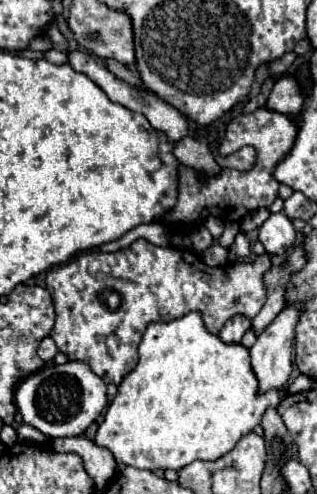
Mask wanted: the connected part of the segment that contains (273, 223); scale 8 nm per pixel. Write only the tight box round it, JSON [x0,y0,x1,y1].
[259,212,295,256]

